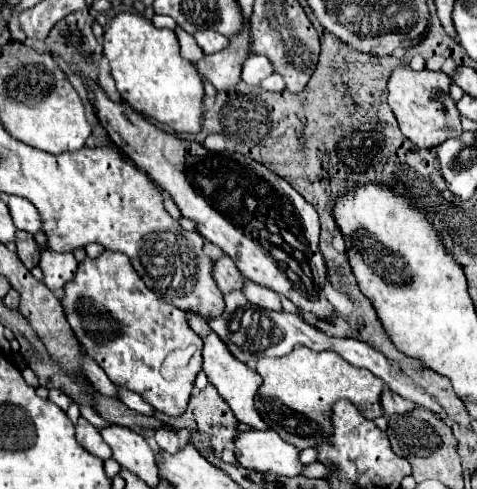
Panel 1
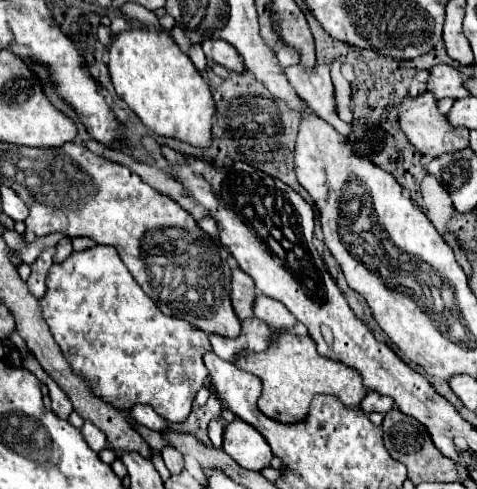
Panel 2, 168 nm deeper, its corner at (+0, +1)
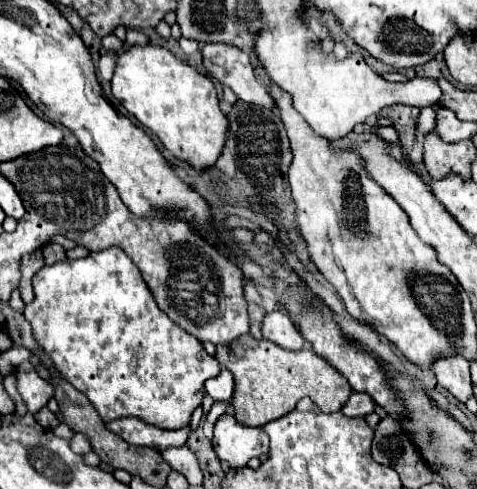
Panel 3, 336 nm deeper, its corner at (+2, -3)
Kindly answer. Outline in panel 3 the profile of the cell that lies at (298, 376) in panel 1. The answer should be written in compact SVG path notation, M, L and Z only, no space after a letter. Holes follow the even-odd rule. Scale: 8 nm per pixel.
M249 333L235 339L231 345L219 345L217 361L235 377L235 393L231 405L239 423L249 427L261 427L269 421L285 417L303 397L315 401L323 413L335 413L341 411L353 393L347 379L313 351L287 351L265 339L257 341Z

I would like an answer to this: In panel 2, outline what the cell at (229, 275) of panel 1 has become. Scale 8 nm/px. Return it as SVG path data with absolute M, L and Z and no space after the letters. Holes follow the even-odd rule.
M239 267L233 269L231 281L231 303L239 319L253 317L253 301L255 301L255 285Z

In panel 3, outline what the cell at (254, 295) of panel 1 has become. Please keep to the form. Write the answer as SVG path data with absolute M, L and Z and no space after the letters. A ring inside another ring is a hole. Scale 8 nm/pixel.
M279 309L271 311L263 317L261 333L263 333L263 339L269 339L289 351L299 351L305 343L303 337L299 335L299 331L295 329L293 321Z

